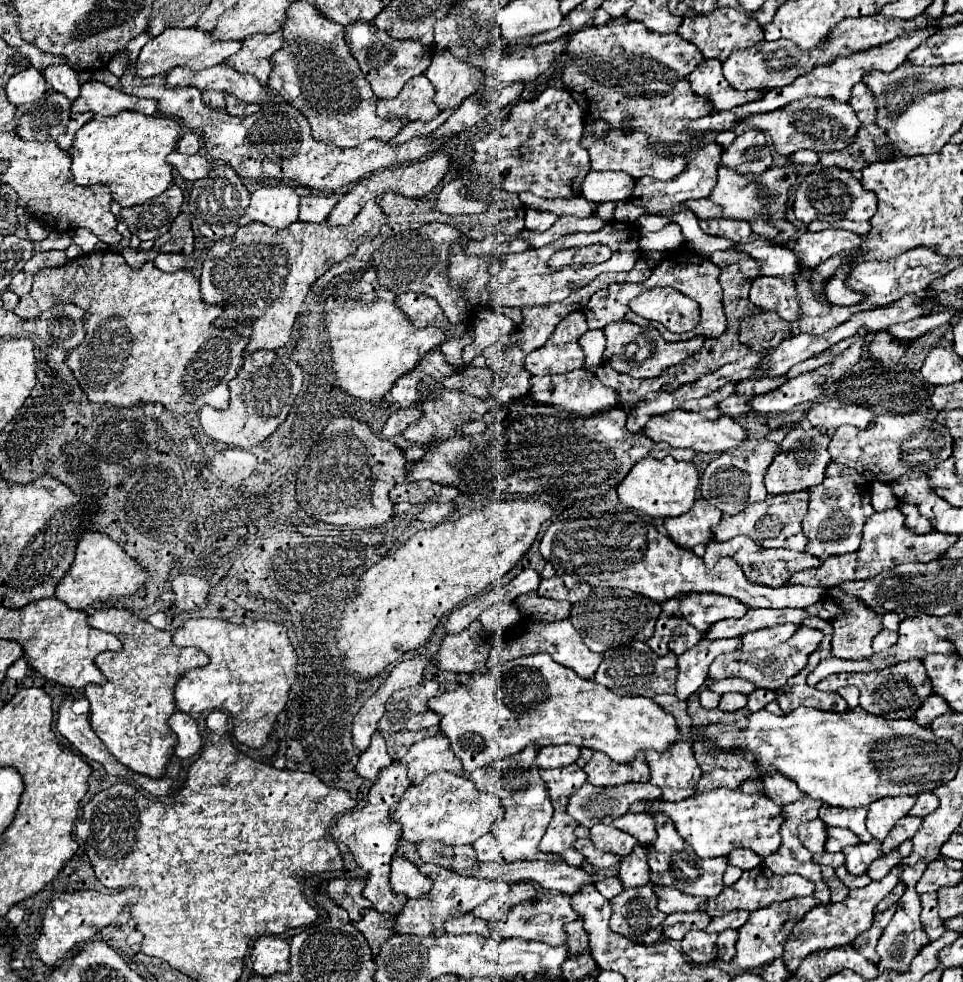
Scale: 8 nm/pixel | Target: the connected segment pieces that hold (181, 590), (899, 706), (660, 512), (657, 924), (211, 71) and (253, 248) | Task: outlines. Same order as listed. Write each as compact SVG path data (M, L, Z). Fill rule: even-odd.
M179 575L173 579L173 591L177 595L175 605L183 611L191 611L203 603L207 603L211 583L199 579L195 575Z
M919 659L901 661L897 665L891 665L889 669L875 671L875 673L849 673L849 675L847 673L837 673L837 675L825 677L815 687L819 691L837 691L839 687L845 687L847 683L849 685L853 683L853 685L859 687L863 709L873 711L877 715L883 715L887 719L909 719L909 717L913 717L917 707L933 693L931 679L927 677L927 673L923 669L923 661L919 661Z
M645 457L619 483L617 495L625 507L641 511L649 517L667 519L667 517L683 515L691 509L691 505L695 503L697 483L699 483L699 473L693 463L679 463L673 457L665 457L665 459Z
M647 883L635 889L623 889L611 899L613 915L609 927L641 945L653 945L663 937L663 919L667 917L657 909L657 897L653 891L655 883Z
M219 63L201 71L193 71L187 67L175 67L167 73L167 85L169 87L185 87L195 85L197 89L219 89L223 93L233 93L245 103L257 103L265 105L269 103L271 95L267 87L259 85L255 77L249 73L239 73L237 69L231 69L227 63Z
M375 199L375 201L367 201L365 207L357 213L357 217L349 225L341 225L341 227L329 227L327 223L301 223L301 221L295 221L287 229L271 229L269 225L263 225L263 223L251 223L251 225L239 227L237 233L229 241L225 241L225 239L217 241L209 249L209 253L203 261L203 273L199 279L201 281L201 299L205 303L223 307L223 313L215 320L215 325L237 327L237 331L243 337L249 337L249 345L247 345L245 353L259 351L259 349L277 351L279 347L283 347L289 341L293 321L299 313L301 303L307 297L309 287L325 271L329 271L335 263L343 261L347 255L355 253L355 249L363 241L373 239L379 233L383 221L385 221L385 217L379 209L379 199Z

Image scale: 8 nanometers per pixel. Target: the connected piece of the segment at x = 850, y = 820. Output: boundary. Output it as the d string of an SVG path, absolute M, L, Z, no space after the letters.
M823 805L819 809L819 817L833 827L847 827L851 829L861 841L871 841L871 833L865 829L865 817L867 817L867 807L863 809L839 809L831 805Z

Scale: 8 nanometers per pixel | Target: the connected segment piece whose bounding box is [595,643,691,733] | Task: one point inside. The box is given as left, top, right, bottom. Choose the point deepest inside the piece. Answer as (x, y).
(633, 670)

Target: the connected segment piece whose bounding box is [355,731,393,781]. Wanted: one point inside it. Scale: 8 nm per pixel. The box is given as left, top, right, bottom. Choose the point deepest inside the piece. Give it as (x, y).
(374, 758)

